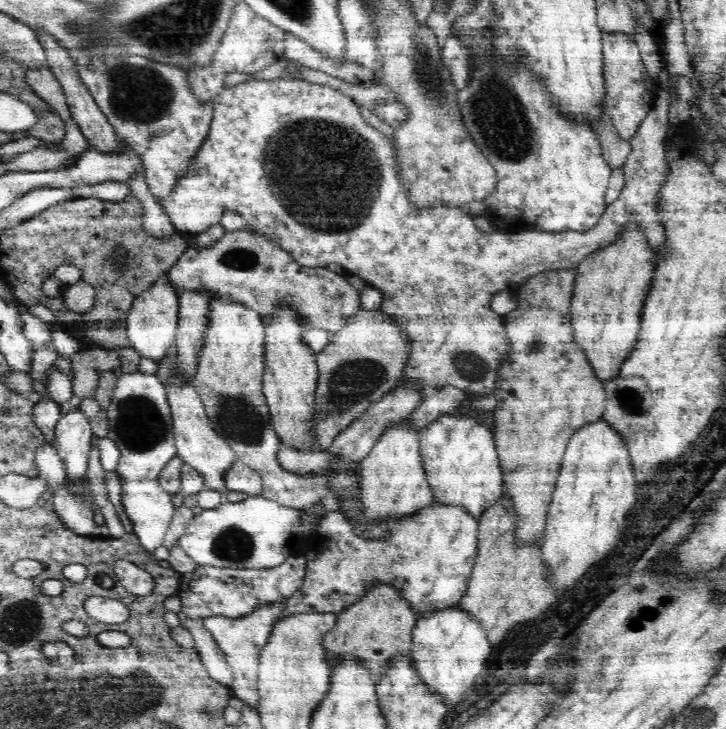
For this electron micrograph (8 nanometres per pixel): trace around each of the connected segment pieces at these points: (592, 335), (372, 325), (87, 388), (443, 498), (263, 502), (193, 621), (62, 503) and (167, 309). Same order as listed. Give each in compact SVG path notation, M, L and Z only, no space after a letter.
M630 221L617 237L601 249L591 252L576 266L571 298L570 319L574 341L582 347L594 374L603 383L617 377L622 363L634 348L641 325L644 304L652 280L655 252L650 249L638 221Z
M380 308L371 311L359 310L337 333L332 334L331 342L316 354L318 378L314 397L313 425L311 426L311 434L315 436L314 451L327 451L338 434L348 428L362 413L365 413L373 402L379 401L398 386L404 367L410 358L410 343L406 331L394 322L391 315L386 314Z
M102 348L74 354L74 360L72 360L74 362L73 394L81 399L94 397L99 374L102 371L119 368L118 357L115 351L110 352Z
M466 413L443 414L420 429L420 457L438 503L460 505L477 518L502 496L503 474L493 430Z
M264 495L204 509L187 524L180 546L198 565L224 569L274 569L292 554L302 535L303 510L288 508Z
M186 618L183 627L190 631L194 639L194 648L204 663L209 676L220 685L230 687L233 684L231 666L226 662L212 633L204 627L205 618Z
M86 477L81 482L81 493L74 493L68 485L62 485L55 493L53 505L62 522L79 535L92 535L94 532L94 514L99 507L90 492L90 483Z
M162 274L146 292L142 292L133 302L127 315L126 333L130 347L144 358L160 362L171 350L177 340L179 321L178 290L168 280L167 274Z

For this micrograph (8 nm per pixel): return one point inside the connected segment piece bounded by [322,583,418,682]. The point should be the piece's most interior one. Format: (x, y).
(378, 626)

